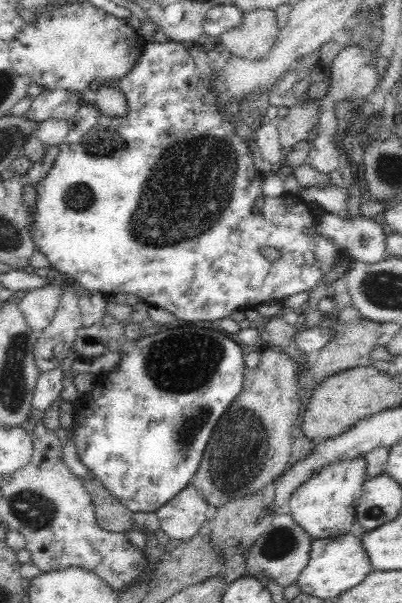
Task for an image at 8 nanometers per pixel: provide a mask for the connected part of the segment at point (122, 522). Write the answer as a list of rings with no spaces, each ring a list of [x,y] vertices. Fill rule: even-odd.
[[[96,479],[87,482],[95,506],[95,518],[103,530],[125,534],[133,530],[133,512],[109,493]]]

